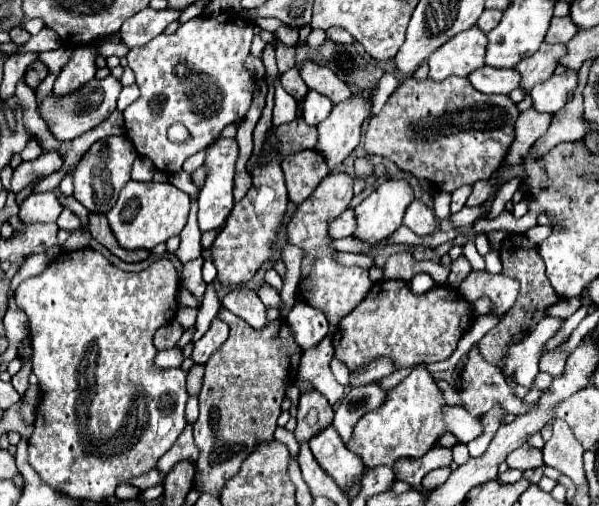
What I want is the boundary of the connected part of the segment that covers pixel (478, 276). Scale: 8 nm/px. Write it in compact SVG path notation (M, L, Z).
M471 270L461 282L459 292L465 300L479 300L487 296L493 302L493 316L503 316L517 300L519 282L503 274L491 274L487 270Z

